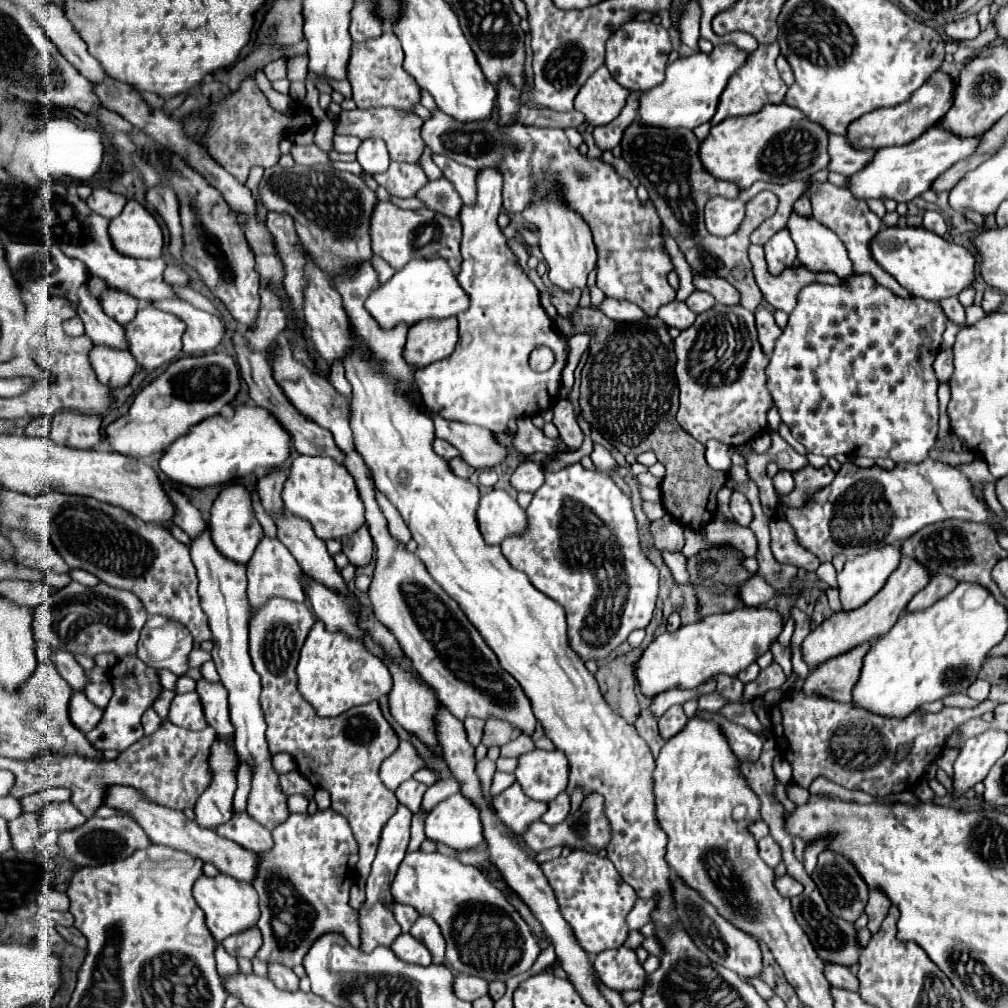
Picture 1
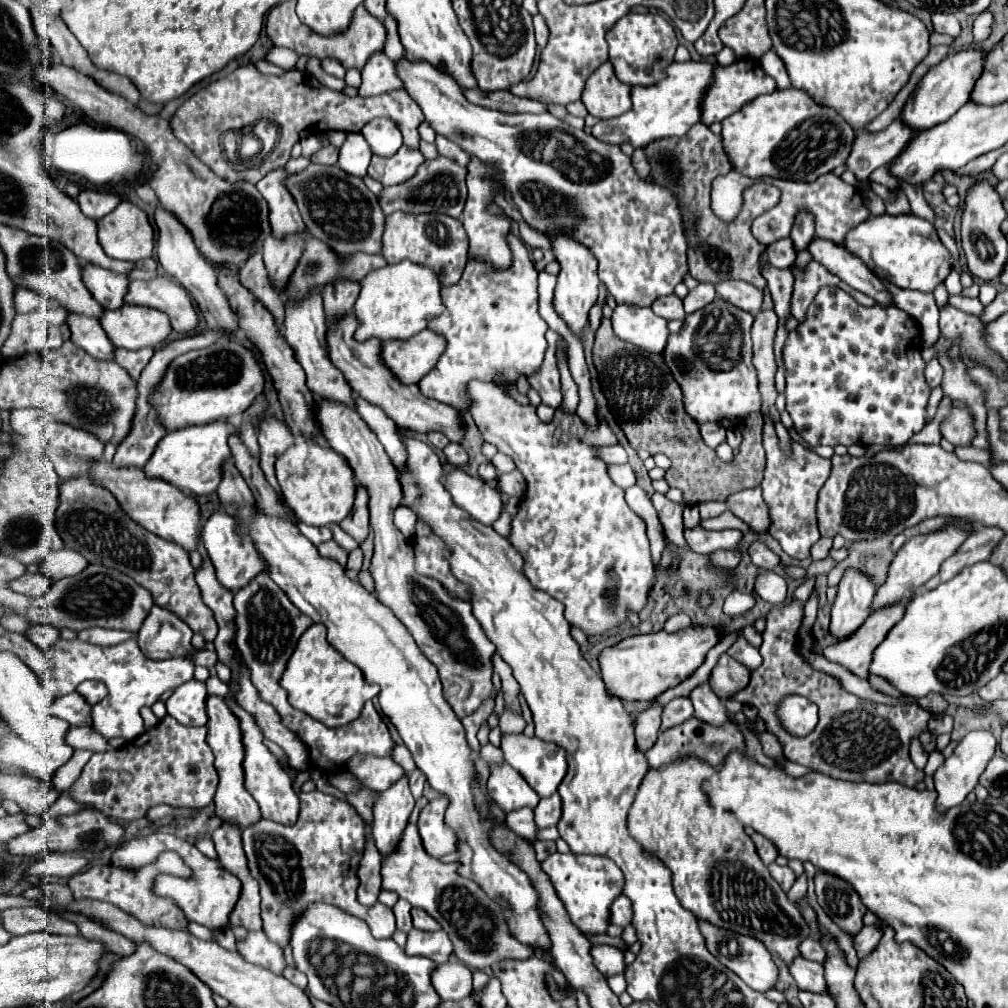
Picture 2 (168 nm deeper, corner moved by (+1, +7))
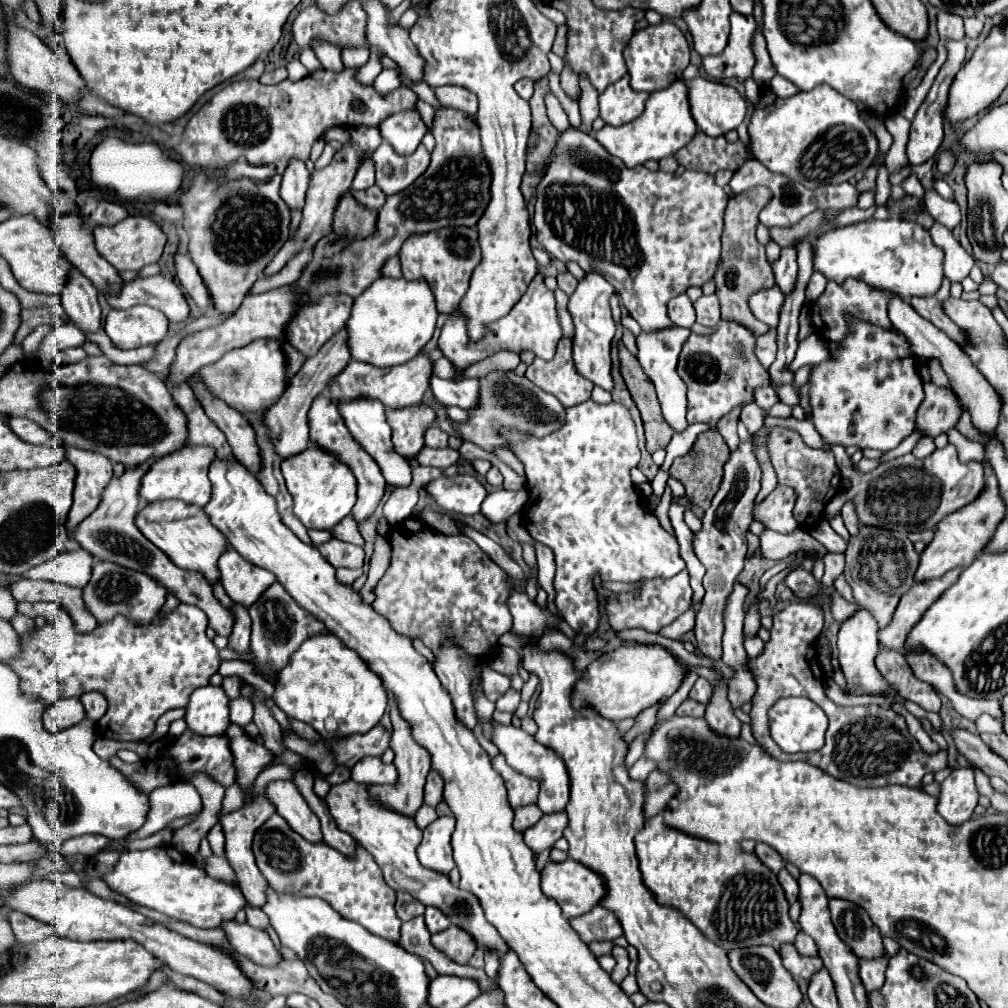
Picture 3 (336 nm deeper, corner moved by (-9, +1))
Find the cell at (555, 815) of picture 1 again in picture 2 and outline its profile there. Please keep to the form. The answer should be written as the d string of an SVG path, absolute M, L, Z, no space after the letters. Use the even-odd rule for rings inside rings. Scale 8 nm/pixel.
M552 794L550 798L540 800L538 806L534 808L534 812L536 812L534 822L536 822L536 826L538 826L540 830L558 824L560 814L562 814L562 802L560 802L560 796L558 796L558 794Z

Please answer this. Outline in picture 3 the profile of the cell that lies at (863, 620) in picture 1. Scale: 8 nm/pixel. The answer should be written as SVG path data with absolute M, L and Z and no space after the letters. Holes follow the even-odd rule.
M984 464L984 468L986 468L986 492L982 492L982 496L974 500L974 504L968 504L966 508L962 508L962 512L954 512L954 516L946 516L946 520L942 520L942 524L936 526L934 540L920 554L916 582L928 582L928 580L944 576L952 568L970 566L976 560L976 556L984 550L984 546L990 542L990 538L994 536L996 526L1006 514L1006 506L1004 506L1004 500L1000 498L998 480L994 472L990 470L988 464Z

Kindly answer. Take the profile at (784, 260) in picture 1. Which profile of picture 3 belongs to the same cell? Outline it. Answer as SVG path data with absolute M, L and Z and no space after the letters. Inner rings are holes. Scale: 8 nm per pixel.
M792 246L782 248L780 260L772 264L772 272L776 278L776 286L786 294L794 288L796 276L798 276L798 264L796 264L796 250Z

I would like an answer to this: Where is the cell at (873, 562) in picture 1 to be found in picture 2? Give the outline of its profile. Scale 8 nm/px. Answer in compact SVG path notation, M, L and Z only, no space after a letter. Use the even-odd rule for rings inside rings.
M848 570L844 580L838 584L838 596L832 604L830 634L836 640L852 636L864 620L870 616L870 604L874 598L874 586L866 574L858 570Z

